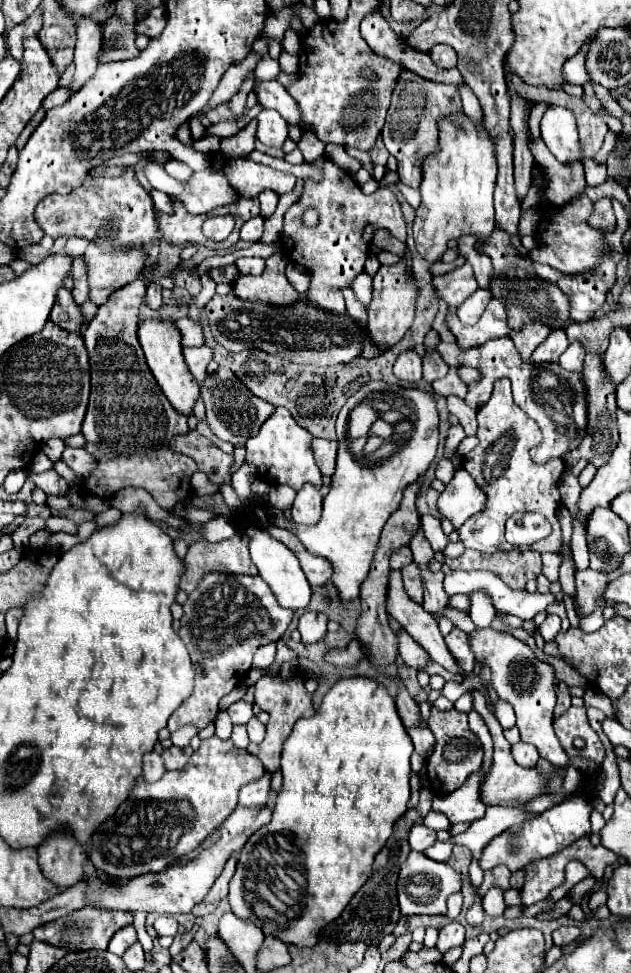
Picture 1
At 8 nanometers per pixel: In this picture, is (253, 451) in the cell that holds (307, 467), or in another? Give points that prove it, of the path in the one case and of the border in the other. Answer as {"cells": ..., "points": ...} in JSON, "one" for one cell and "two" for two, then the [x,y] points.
{"cells":"one","points":[[255,447]]}

